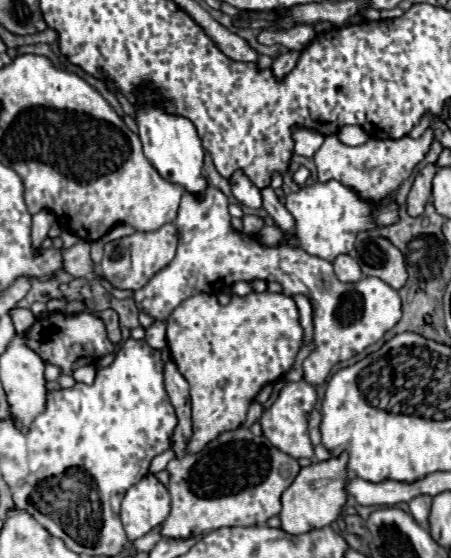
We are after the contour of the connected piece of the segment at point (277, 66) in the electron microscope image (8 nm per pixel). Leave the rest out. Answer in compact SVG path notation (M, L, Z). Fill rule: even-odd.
M288 51L278 55L278 59L272 63L272 73L276 75L276 79L284 79L284 75L288 75L294 69L298 57L300 57L300 51Z

